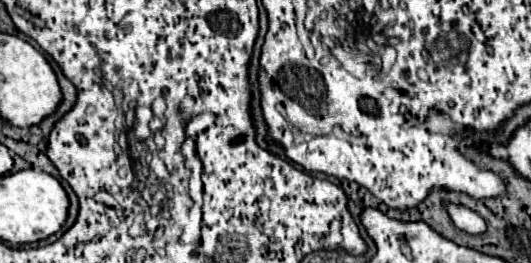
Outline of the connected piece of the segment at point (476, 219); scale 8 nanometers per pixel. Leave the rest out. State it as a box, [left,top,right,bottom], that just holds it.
[446,204,486,234]

